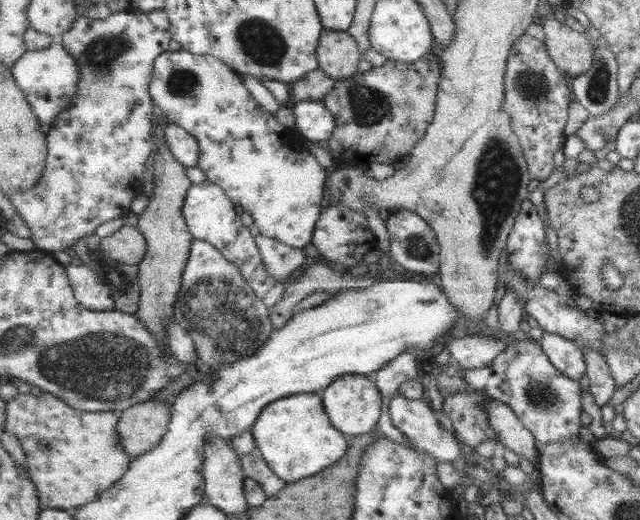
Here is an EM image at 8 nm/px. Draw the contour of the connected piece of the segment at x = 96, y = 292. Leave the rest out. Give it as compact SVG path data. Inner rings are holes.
M85 264L66 267L77 300L92 311L116 310L112 290L100 283L100 277Z

